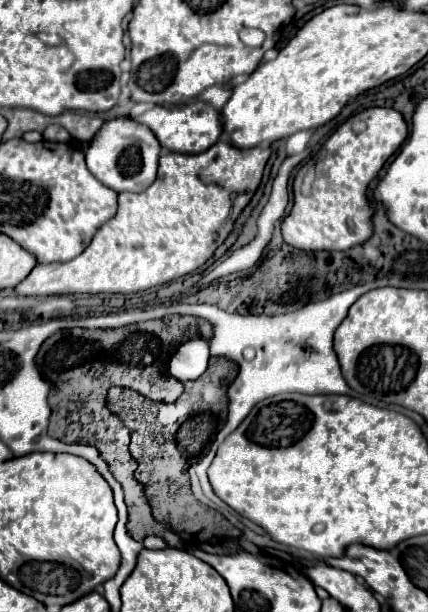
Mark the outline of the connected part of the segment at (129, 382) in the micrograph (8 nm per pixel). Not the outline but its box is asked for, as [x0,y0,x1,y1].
[36,315,213,549]

